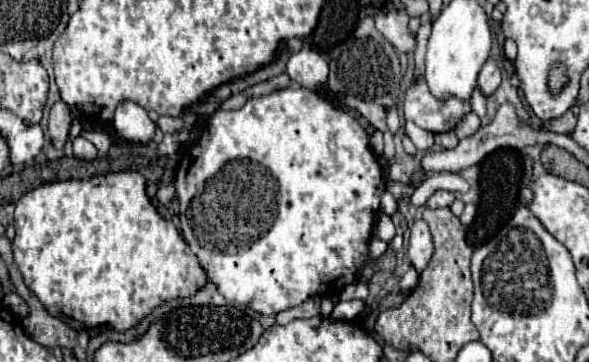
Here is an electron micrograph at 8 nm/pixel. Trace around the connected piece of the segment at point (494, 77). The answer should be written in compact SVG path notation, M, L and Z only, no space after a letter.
M488 59L478 75L478 89L482 91L484 97L490 97L498 87L500 87L500 81L502 81L502 73L500 73L500 67Z

